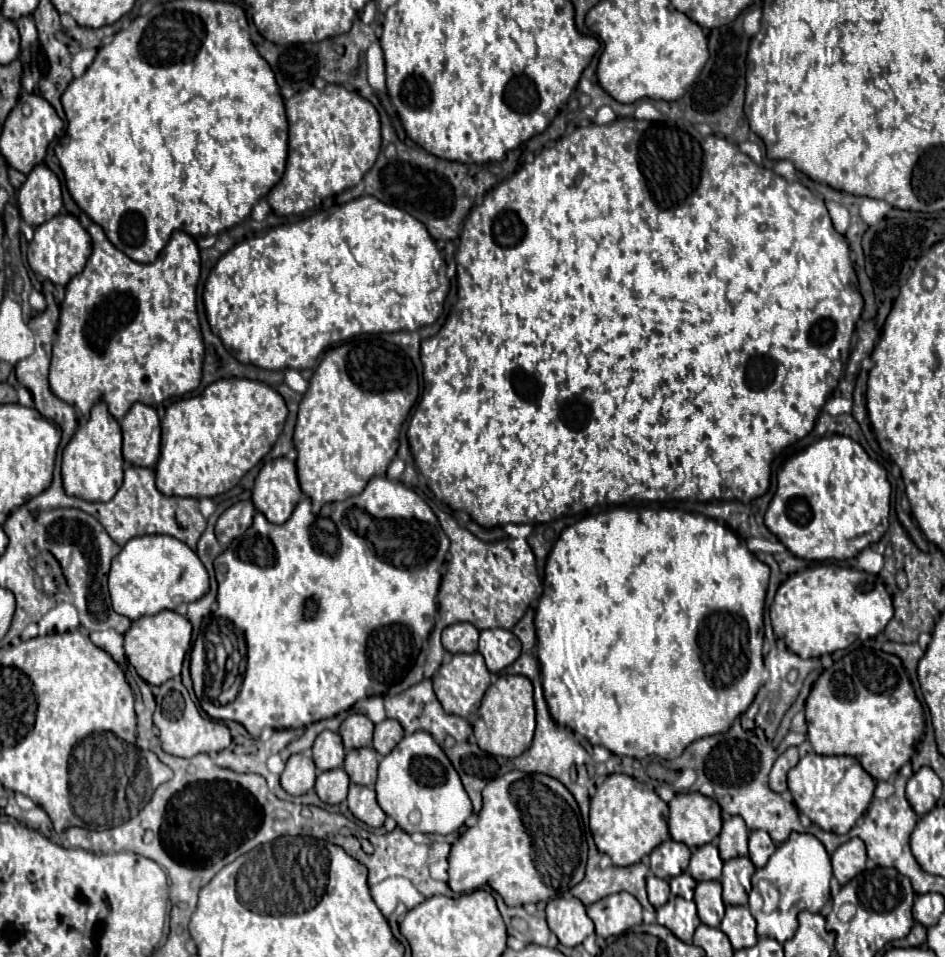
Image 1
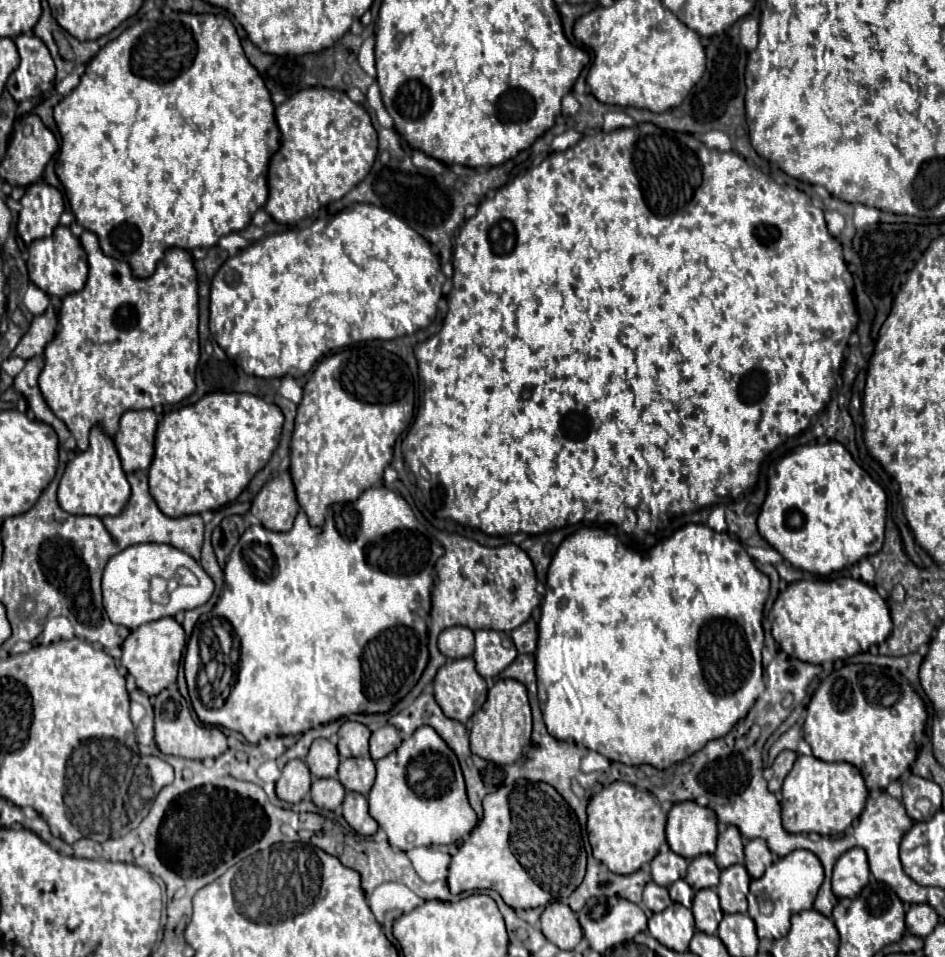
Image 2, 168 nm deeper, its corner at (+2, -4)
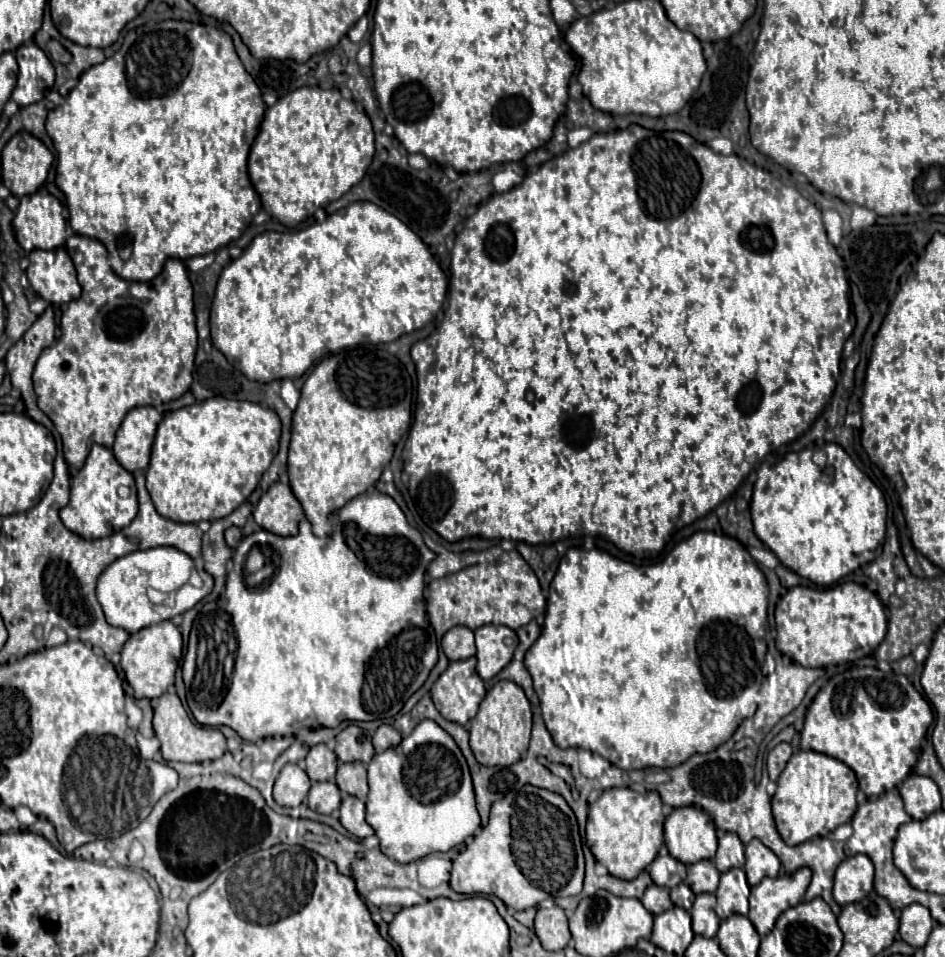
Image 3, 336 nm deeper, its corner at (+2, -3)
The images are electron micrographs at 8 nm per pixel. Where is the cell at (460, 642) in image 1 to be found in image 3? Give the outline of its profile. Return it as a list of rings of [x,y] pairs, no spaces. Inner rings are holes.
[[[453,627],[445,633],[441,647],[449,661],[463,661],[475,655],[473,631],[469,627]]]

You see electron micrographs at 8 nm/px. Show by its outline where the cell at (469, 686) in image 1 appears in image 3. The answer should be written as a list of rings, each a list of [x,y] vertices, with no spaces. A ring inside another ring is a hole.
[[[475,657],[449,663],[431,689],[431,699],[437,711],[445,719],[459,725],[465,725],[477,715],[477,709],[485,697],[485,685],[475,671],[475,665]]]

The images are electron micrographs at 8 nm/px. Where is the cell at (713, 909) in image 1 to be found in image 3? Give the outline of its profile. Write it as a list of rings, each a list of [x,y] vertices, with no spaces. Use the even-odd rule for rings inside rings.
[[[701,893],[697,895],[693,909],[691,909],[691,921],[695,935],[701,937],[715,937],[719,929],[719,917],[715,913],[715,895]]]

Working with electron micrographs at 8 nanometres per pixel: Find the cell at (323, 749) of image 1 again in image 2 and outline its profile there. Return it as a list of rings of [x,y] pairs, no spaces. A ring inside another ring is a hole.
[[[317,738],[309,748],[307,766],[317,778],[335,778],[339,766],[337,746],[327,738]]]

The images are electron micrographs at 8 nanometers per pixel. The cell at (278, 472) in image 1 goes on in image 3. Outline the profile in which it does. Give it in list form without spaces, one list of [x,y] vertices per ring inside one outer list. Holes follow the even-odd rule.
[[[275,483],[259,499],[253,517],[259,527],[281,537],[297,535],[299,521],[303,519],[301,503],[295,499],[293,491],[285,483]]]

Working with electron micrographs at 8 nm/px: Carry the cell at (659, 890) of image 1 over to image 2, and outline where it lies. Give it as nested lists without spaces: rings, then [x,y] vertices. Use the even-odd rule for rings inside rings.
[[[649,882],[645,886],[645,892],[643,892],[643,906],[645,908],[649,908],[651,912],[661,912],[671,904],[673,904],[673,900],[669,898],[669,892],[665,886],[657,886],[655,882]]]

